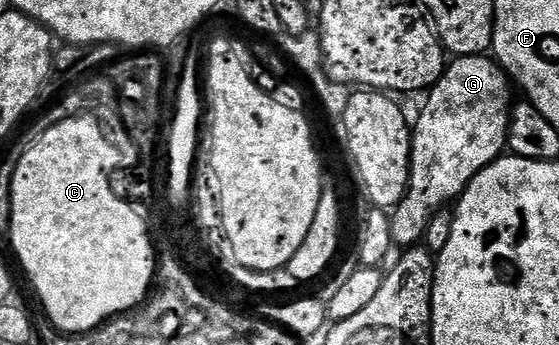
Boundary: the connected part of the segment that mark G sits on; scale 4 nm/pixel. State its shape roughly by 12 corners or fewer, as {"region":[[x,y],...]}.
{"region":[[455,56],[412,125],[390,219],[417,246],[439,209],[503,156],[506,70]]}

